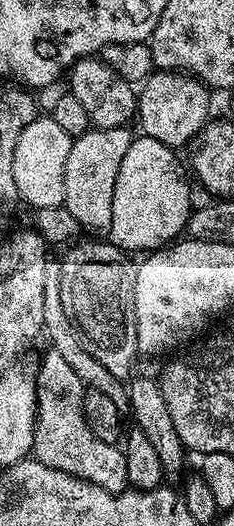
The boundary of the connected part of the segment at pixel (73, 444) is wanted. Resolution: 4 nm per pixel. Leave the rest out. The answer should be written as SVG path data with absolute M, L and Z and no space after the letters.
M46 350L41 359L41 368L36 368L37 380L37 424L33 434L32 454L43 465L51 465L51 469L59 469L63 473L71 473L88 483L99 485L113 495L129 487L127 477L127 461L124 450L117 443L99 441L95 433L91 433L91 425L87 425L85 416L85 383L59 357L55 350Z

